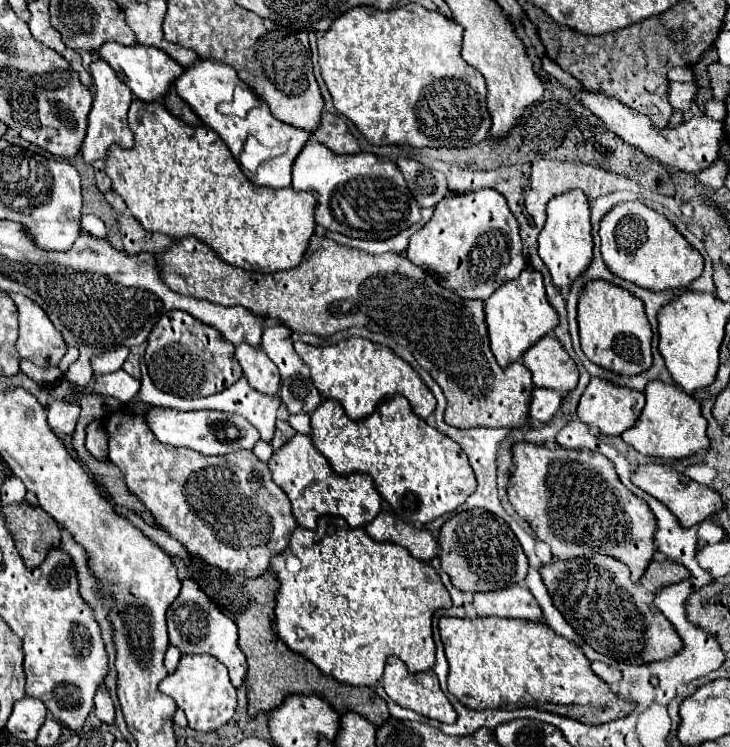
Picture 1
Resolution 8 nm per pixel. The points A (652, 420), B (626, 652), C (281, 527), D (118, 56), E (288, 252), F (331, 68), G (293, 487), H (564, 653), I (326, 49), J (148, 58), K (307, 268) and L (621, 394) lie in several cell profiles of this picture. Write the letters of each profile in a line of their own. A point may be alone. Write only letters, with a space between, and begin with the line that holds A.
A
B
C
D J
E
F I
G
H
K
L

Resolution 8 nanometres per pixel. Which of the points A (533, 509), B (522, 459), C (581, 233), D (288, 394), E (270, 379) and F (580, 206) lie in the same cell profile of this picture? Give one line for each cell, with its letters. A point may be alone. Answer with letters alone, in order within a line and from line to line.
A B
C F
D
E

